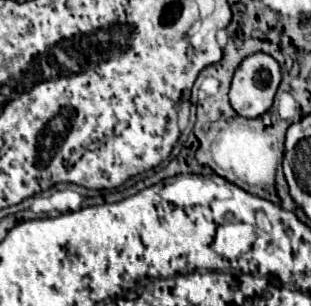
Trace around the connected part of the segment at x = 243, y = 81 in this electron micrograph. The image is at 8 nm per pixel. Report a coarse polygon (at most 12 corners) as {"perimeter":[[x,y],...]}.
{"perimeter":[[256,52],[236,68],[230,104],[256,118],[272,106],[278,62]]}

